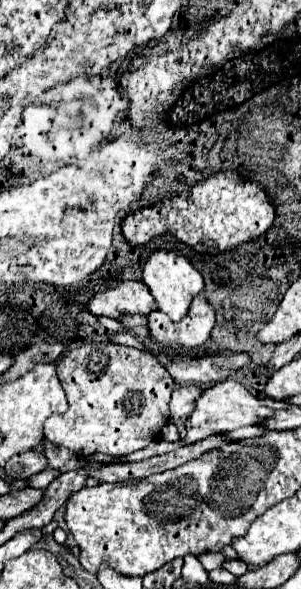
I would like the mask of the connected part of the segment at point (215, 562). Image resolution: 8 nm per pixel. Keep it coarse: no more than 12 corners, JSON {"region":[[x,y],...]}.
{"region":[[205,554],[199,558],[205,570],[225,564],[223,554]]}

